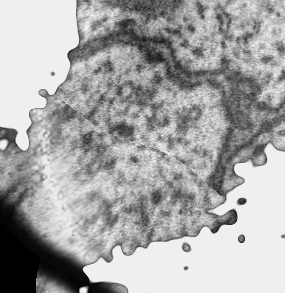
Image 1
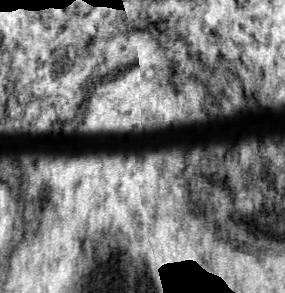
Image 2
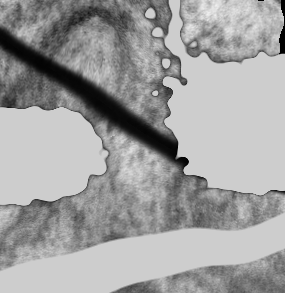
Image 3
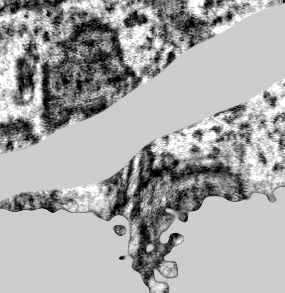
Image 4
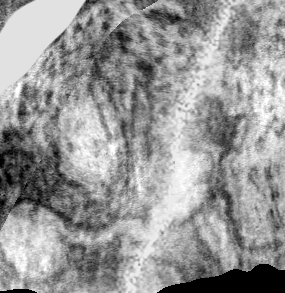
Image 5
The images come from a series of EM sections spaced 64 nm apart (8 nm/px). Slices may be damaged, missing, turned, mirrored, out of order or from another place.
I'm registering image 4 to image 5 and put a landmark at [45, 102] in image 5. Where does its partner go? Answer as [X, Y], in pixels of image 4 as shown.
[41, 89]

